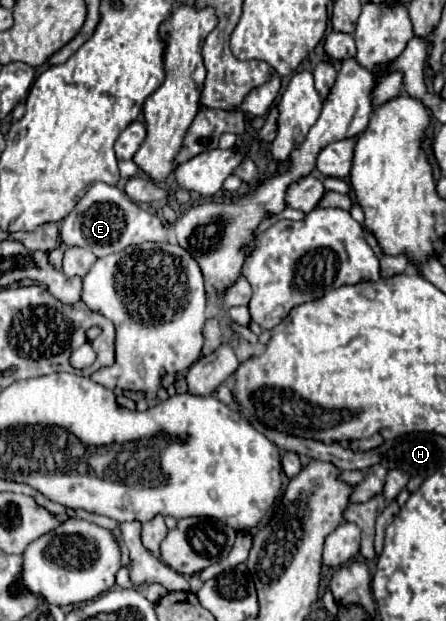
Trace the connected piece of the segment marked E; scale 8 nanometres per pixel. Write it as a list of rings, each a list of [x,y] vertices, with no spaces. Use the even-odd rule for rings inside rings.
[[[97,182],[75,206],[75,210],[61,222],[61,240],[65,246],[77,246],[93,252],[95,256],[107,256],[121,252],[127,246],[143,242],[161,242],[167,238],[167,224],[161,222],[155,214],[147,212],[139,204],[131,202],[125,192],[117,186]]]

